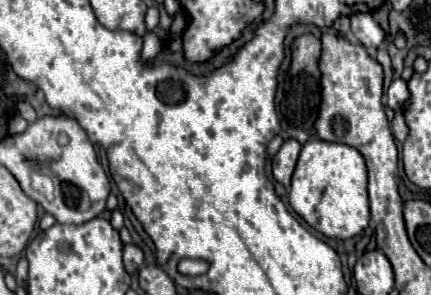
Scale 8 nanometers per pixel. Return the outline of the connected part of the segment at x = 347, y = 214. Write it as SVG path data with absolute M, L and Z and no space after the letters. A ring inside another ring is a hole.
M312 138L302 146L290 188L290 206L314 230L328 238L352 238L370 222L366 164L362 154L346 144Z

